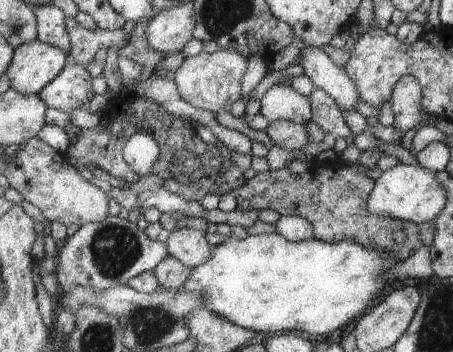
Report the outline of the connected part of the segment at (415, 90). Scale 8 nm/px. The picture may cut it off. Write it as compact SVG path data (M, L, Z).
M404 76L395 85L389 102L395 116L392 125L401 132L416 130L416 126L435 124L436 117L423 108L423 86L414 76Z

